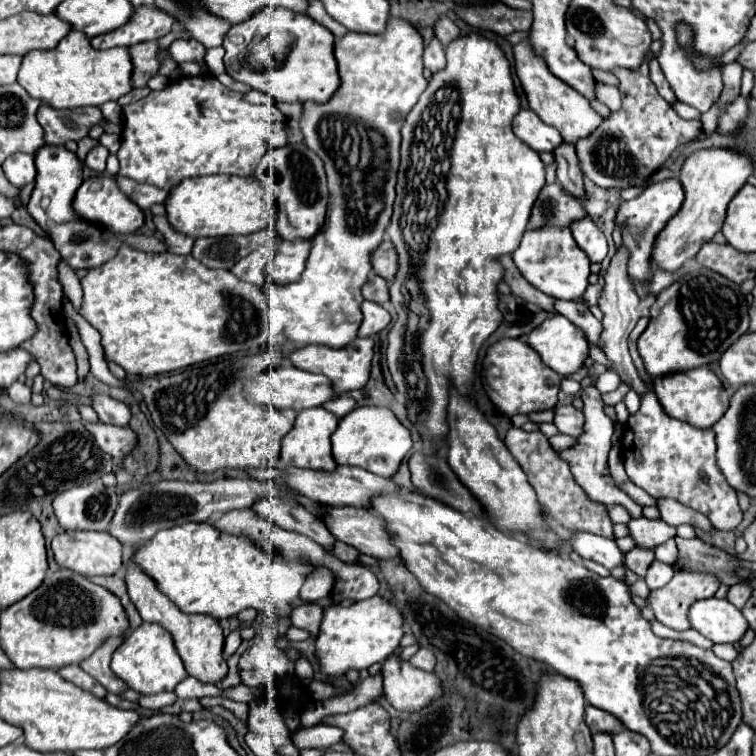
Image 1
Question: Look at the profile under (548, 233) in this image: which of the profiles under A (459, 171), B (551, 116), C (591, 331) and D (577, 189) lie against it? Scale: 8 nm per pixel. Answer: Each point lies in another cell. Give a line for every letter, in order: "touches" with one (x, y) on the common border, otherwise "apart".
A: touches (520, 242)
B: apart
C: touches (568, 300)
D: apart

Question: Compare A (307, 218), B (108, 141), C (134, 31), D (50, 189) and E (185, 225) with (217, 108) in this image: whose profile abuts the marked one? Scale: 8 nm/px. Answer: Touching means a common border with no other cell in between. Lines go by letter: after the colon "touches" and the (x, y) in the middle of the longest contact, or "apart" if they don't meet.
A: touches (271, 149)
B: touches (120, 143)
C: apart
D: apart
E: touches (196, 176)

